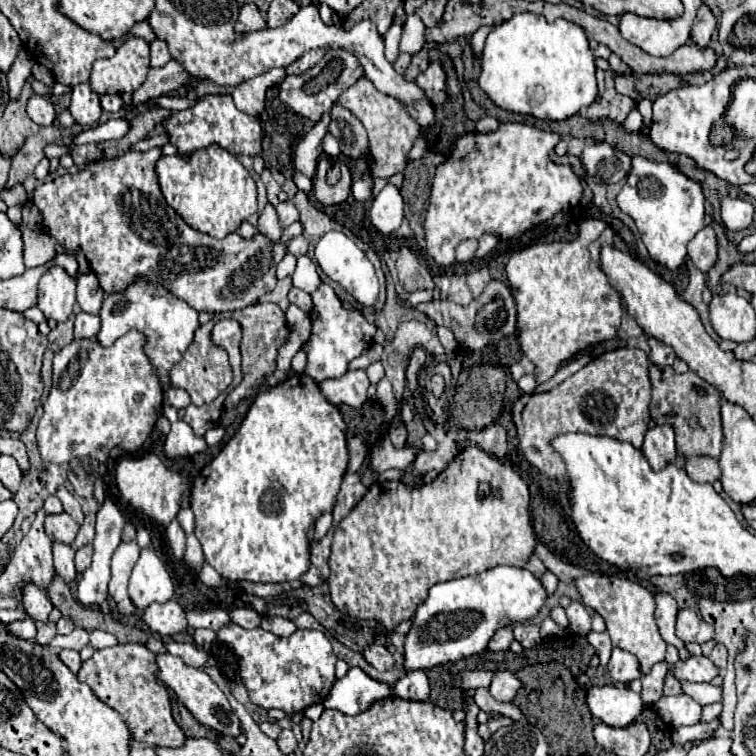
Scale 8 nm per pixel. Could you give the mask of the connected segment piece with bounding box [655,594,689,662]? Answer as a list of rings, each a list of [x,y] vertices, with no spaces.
[[[657,594],[655,602],[657,602],[655,620],[657,620],[659,632],[667,644],[671,644],[679,650],[679,660],[685,662],[689,658],[689,652],[685,648],[685,642],[679,640],[675,634],[675,618],[677,618],[677,610],[679,610],[677,602],[669,594]]]

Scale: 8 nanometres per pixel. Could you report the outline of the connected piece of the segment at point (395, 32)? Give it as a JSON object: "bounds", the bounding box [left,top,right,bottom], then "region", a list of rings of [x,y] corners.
{"bounds":[383,24,401,62],"region":[[[391,24],[389,32],[383,38],[385,40],[385,58],[389,62],[395,62],[399,56],[399,38],[401,38],[401,26]]]}

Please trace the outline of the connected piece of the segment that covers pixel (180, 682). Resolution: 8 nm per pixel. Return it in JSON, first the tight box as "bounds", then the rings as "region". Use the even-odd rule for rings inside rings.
{"bounds":[157,654,241,738],"region":[[[159,654],[157,664],[159,664],[159,680],[163,684],[167,684],[177,694],[179,702],[197,718],[197,722],[201,722],[201,724],[205,724],[205,726],[209,726],[225,736],[237,738],[241,734],[239,718],[231,712],[227,696],[209,678],[209,674],[205,674],[203,670],[197,670],[193,666],[187,666],[179,656],[171,656],[171,654]]]}

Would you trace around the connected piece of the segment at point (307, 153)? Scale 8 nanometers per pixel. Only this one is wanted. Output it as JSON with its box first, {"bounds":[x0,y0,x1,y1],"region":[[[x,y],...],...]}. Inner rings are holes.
{"bounds":[295,112,330,178],"region":[[[328,112],[323,115],[321,120],[313,126],[307,136],[295,148],[295,168],[309,178],[315,174],[318,157],[323,152],[322,139],[328,132],[329,122],[330,113]]]}

